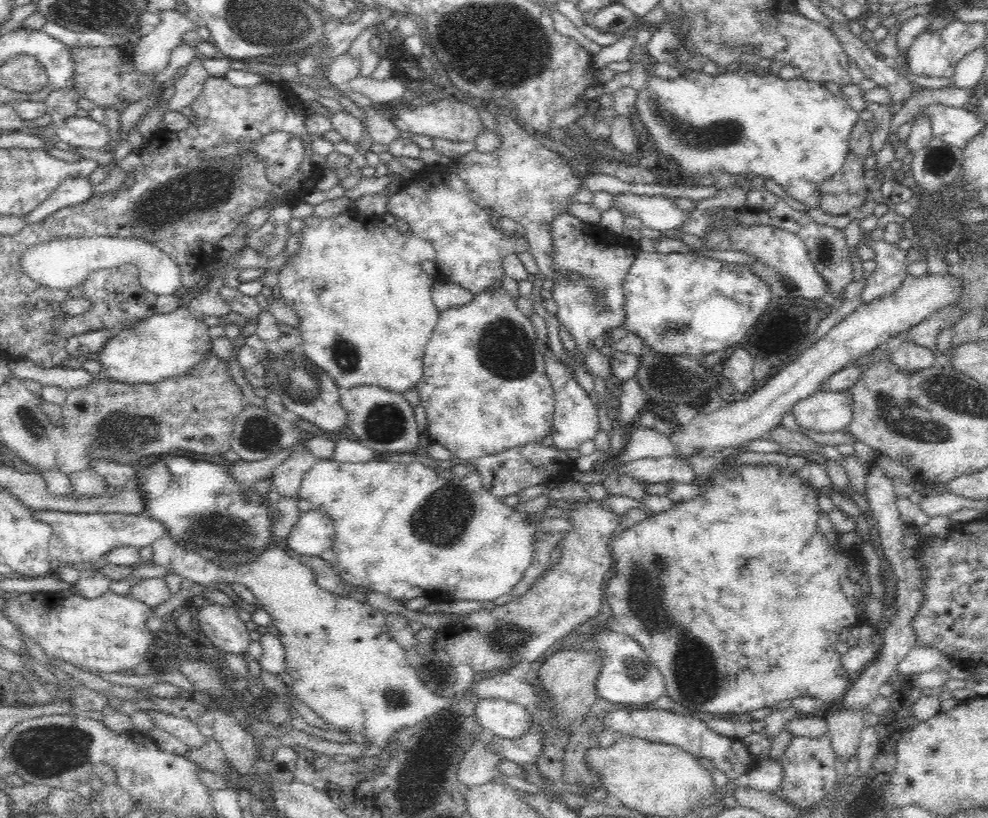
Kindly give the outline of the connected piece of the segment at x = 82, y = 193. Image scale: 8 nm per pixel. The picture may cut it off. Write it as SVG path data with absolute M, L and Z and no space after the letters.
M88 177L69 178L62 182L42 204L38 204L34 210L24 216L25 226L40 224L48 216L52 216L52 214L65 208L81 205L92 196L93 186Z

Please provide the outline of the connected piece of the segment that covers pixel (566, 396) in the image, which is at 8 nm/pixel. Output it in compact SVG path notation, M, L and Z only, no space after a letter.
M545 349L544 358L546 375L548 375L555 392L555 411L551 438L559 449L578 448L586 441L594 440L600 430L597 407L594 406L589 393L576 381L566 365L550 349Z

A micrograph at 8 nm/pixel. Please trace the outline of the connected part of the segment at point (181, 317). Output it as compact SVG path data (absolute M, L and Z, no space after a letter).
M178 307L165 315L154 315L138 322L132 328L111 334L97 352L102 375L126 384L148 384L162 378L182 376L212 350L209 326L188 314L186 307Z

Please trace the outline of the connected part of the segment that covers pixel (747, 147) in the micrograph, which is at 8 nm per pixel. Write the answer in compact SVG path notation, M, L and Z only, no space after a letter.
M731 69L725 72L720 72L718 76L709 76L704 74L701 70L697 70L694 74L690 74L690 77L680 76L674 81L662 80L659 76L656 76L652 72L650 73L650 84L648 89L641 90L638 95L638 100L635 104L638 109L638 114L644 122L644 126L648 129L650 136L656 147L662 150L664 156L672 158L682 168L683 174L691 176L693 179L697 179L699 176L707 176L710 172L718 172L722 170L724 172L730 172L730 174L737 174L740 178L748 174L762 176L768 180L774 180L776 184L780 184L782 188L790 194L792 198L800 200L806 206L810 208L819 208L818 202L818 186L826 179L832 178L834 174L841 170L842 165L846 163L848 154L850 154L850 136L852 129L860 120L859 113L855 112L840 96L835 96L830 92L822 83L816 81L806 81L801 79L784 81L776 75L756 76L753 74L752 69L749 69L746 73Z

